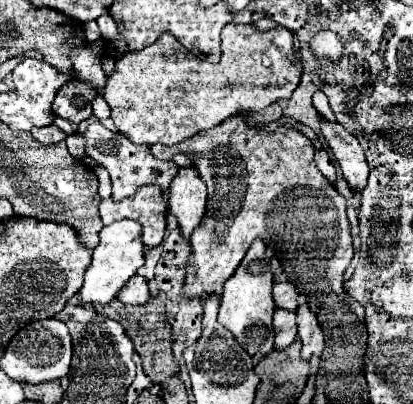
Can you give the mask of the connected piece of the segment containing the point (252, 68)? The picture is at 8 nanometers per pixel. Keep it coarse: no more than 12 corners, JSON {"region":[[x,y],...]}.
{"region":[[227,24],[217,64],[169,32],[103,90],[133,144],[173,146],[289,98],[293,34]]}

